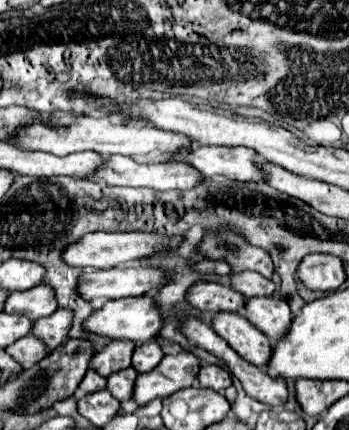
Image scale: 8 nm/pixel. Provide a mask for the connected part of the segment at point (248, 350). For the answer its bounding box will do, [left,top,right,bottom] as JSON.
[212,313,272,367]

